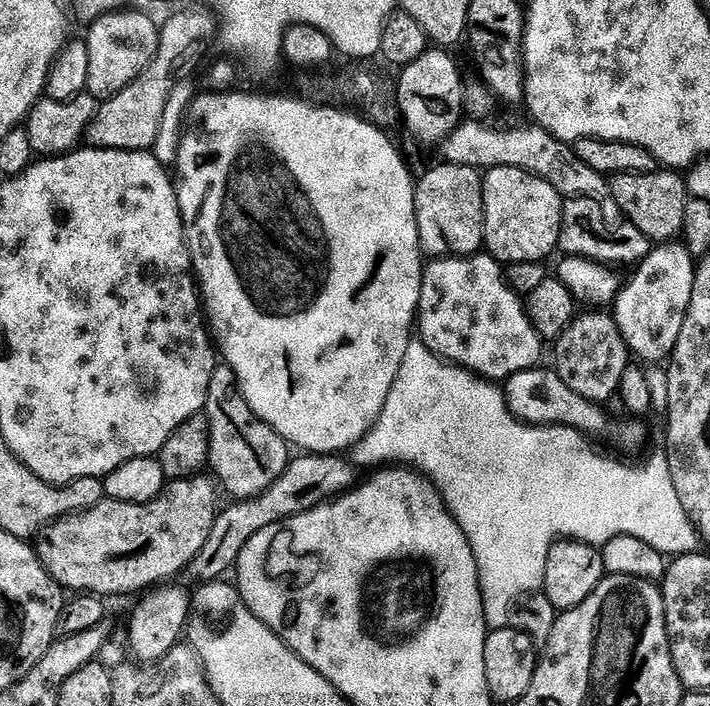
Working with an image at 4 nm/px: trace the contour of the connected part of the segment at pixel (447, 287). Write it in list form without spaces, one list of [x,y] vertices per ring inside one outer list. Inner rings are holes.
[[[487,254],[475,256],[441,256],[424,265],[422,294],[418,313],[418,336],[441,360],[466,368],[489,381],[506,382],[514,374],[537,367],[544,356],[546,341],[540,336],[529,316],[521,293],[506,279],[505,265]]]

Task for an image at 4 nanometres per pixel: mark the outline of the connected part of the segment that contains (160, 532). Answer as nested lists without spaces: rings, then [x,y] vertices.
[[[197,474],[187,480],[171,481],[158,498],[145,504],[127,504],[105,498],[85,512],[63,516],[40,533],[34,544],[35,551],[45,570],[72,594],[91,594],[101,598],[128,596],[131,592],[143,593],[161,582],[171,581],[168,579],[180,576],[205,546],[216,520],[218,488],[205,476]]]

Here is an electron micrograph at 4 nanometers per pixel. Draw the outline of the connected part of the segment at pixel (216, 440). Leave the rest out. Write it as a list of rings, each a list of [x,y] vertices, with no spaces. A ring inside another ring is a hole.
[[[236,382],[224,384],[220,392],[208,392],[206,405],[210,438],[208,464],[210,469],[212,468],[211,475],[215,477],[223,491],[225,488],[232,495],[230,497],[236,500],[246,500],[260,495],[279,478],[277,472],[272,472],[272,460],[268,460],[268,456],[276,456],[276,460],[280,460],[280,446],[286,442],[269,424],[259,420],[254,410],[248,412],[248,424],[244,424],[244,420],[236,424],[236,420],[228,416],[228,404],[232,404],[232,400],[237,400],[240,396]],[[256,448],[260,448],[260,456],[256,456]],[[264,448],[272,448],[272,452],[264,456]]]

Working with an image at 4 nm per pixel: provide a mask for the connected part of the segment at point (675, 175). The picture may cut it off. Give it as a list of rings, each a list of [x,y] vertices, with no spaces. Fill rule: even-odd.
[[[676,170],[622,174],[610,180],[610,200],[620,207],[619,215],[627,223],[638,226],[638,230],[642,230],[642,234],[656,246],[675,241],[683,233],[689,198],[685,177]]]

